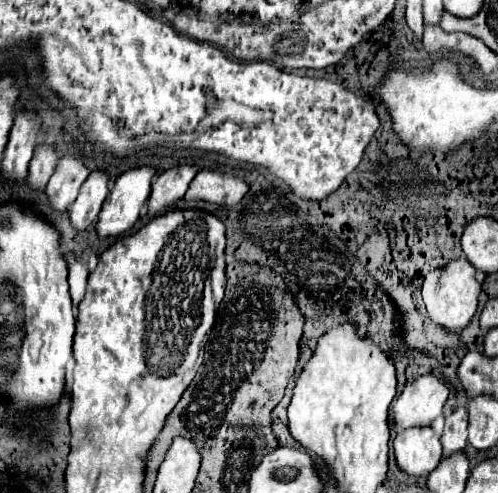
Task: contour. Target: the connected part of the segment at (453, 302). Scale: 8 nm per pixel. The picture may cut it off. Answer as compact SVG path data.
M460 257L460 259L450 261L446 267L434 269L426 275L424 285L422 285L422 297L424 297L426 309L434 323L446 327L448 331L460 331L468 325L472 315L476 313L480 289L482 289L482 285L476 279L474 265L468 259Z

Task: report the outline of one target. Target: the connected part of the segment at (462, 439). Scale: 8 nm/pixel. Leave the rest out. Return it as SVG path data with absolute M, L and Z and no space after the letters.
M464 407L452 411L452 415L446 417L444 431L442 431L442 447L444 447L444 457L462 451L466 447L468 439L468 411Z

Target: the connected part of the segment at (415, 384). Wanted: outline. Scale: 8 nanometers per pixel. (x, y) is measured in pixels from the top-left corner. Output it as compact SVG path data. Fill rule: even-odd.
M426 373L406 383L400 397L392 403L394 423L398 429L430 425L442 415L442 407L450 395L450 387L436 375Z

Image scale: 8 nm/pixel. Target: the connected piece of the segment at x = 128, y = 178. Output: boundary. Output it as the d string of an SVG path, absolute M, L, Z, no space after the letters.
M144 165L128 169L116 179L110 197L102 205L100 221L96 225L100 237L120 235L136 223L142 205L148 201L154 175L156 169Z

